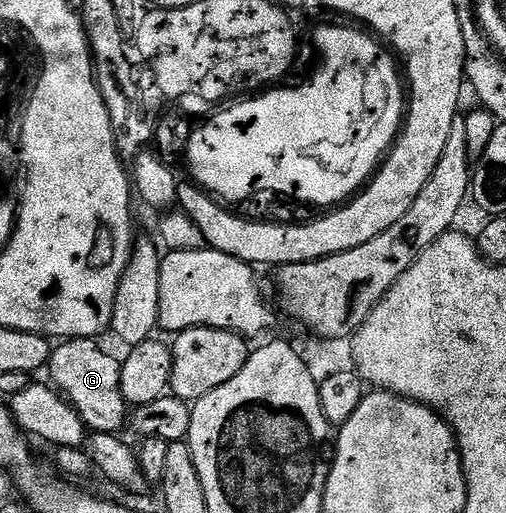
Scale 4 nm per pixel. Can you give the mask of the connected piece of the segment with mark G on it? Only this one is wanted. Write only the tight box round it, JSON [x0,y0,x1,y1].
[50,338,129,434]

